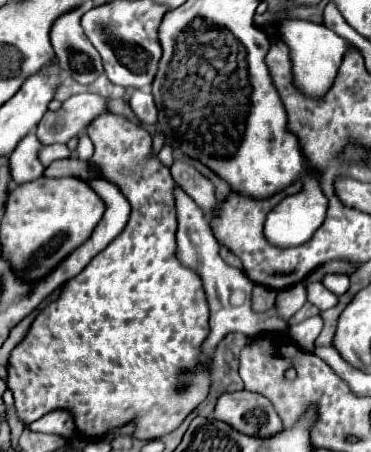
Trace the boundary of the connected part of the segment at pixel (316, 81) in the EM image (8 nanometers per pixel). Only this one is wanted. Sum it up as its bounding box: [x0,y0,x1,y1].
[279,21,351,97]

